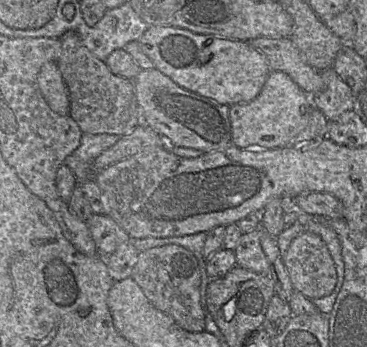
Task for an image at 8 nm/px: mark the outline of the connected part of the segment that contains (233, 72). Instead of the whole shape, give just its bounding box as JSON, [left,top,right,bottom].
[138,26,271,107]

